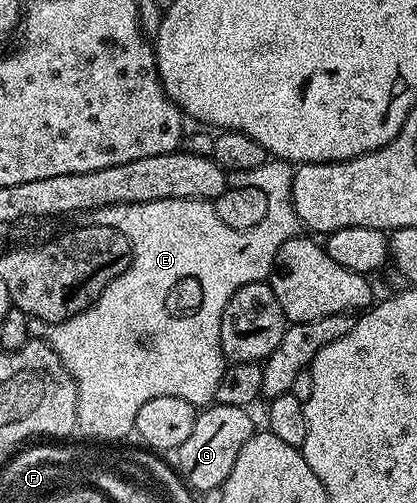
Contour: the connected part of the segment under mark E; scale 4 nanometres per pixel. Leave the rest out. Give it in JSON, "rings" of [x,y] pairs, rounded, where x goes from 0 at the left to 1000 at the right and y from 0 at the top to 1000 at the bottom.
{"rings":[[[647,316],[633,330],[635,344],[638,362],[626,362],[624,374],[643,396],[643,419],[633,427],[633,435],[624,435],[624,443],[614,443],[614,451],[602,455],[547,451],[547,443],[537,443],[537,435],[528,435],[528,427],[506,402],[472,400],[470,396],[374,396],[365,404],[252,408],[237,416],[213,417],[211,431],[223,445],[278,451],[312,477],[312,529],[278,555],[269,555],[259,563],[259,571],[249,571],[249,579],[213,614],[151,638],[113,644],[106,676],[113,686],[125,690],[125,698],[134,698],[134,706],[144,706],[151,730],[177,748],[177,759],[187,765],[187,791],[197,797],[197,805],[273,805],[273,821],[302,821],[302,845],[293,845],[293,863],[302,871],[321,861],[326,817],[336,817],[336,809],[345,809],[345,801],[355,801],[355,793],[374,793],[384,785],[412,785],[422,793],[451,793],[451,801],[460,801],[470,809],[501,809],[516,803],[518,769],[528,769],[528,753],[547,724],[542,712],[532,708],[528,690],[528,642],[537,626],[537,610],[547,610],[547,594],[556,594],[556,586],[578,567],[592,567],[607,559],[638,559],[647,549],[647,537],[657,531],[662,499],[671,499],[681,481],[717,469],[719,463],[719,441],[695,394],[705,336],[688,322]]]}

